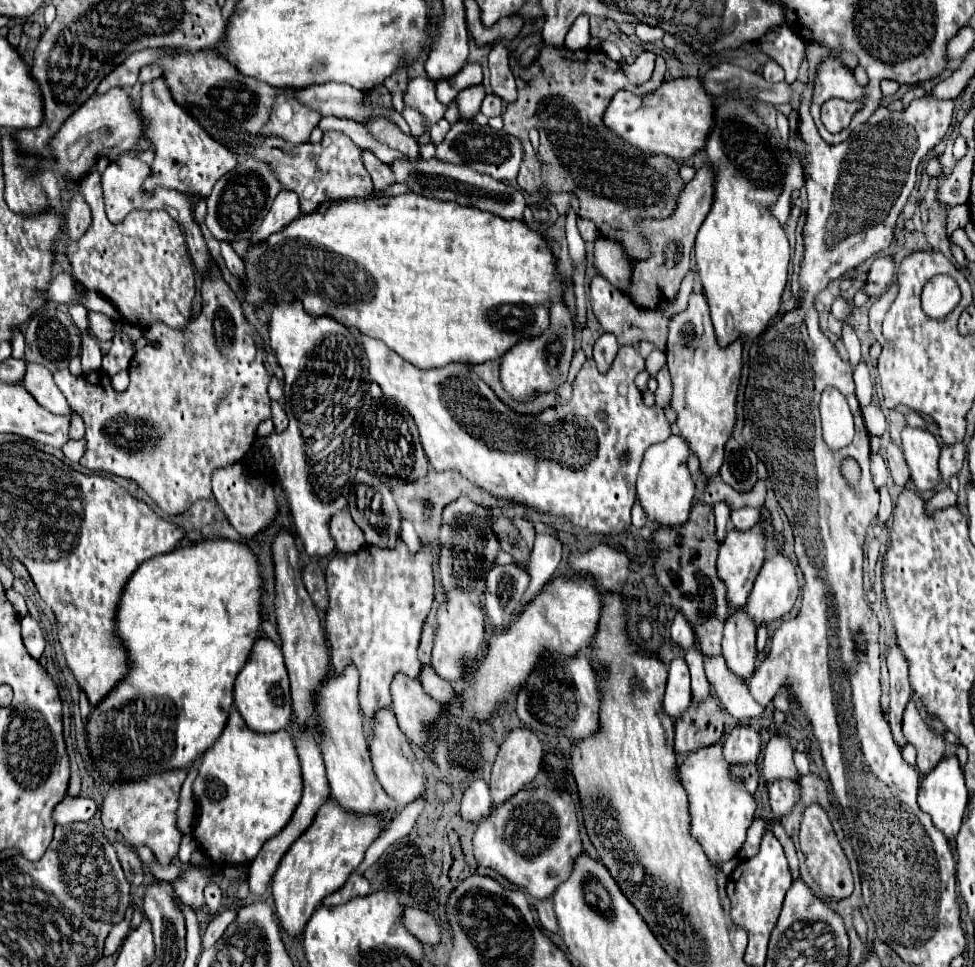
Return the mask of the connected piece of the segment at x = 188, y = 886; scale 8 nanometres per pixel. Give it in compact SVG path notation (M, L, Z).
M198 868L186 870L184 876L174 882L176 890L180 890L180 900L184 902L184 906L188 906L194 912L202 910L206 906L204 888L210 880L212 878L208 874L204 874L204 870L198 870Z

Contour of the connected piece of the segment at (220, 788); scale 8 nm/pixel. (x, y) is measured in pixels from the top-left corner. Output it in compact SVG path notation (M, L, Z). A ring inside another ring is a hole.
M232 710L220 738L200 758L198 778L194 782L194 796L198 800L198 822L194 838L202 848L202 852L214 864L220 866L250 864L264 846L264 842L276 836L290 822L302 796L300 760L290 732L288 730L278 730L270 734L254 732L246 726L240 712Z

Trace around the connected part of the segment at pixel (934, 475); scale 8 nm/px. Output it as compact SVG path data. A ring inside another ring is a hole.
M906 426L902 430L902 452L916 488L920 492L936 488L936 484L940 482L938 472L940 446L936 436L926 430Z

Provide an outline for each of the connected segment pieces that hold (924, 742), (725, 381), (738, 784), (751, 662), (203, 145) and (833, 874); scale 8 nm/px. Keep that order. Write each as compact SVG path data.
M910 700L904 712L904 736L918 752L918 770L926 774L944 756L944 736L934 732L926 720L922 720L916 702Z
M692 294L684 312L676 314L670 322L666 344L668 370L674 384L672 408L678 412L680 436L700 460L700 472L710 480L718 474L724 462L724 444L732 436L736 422L736 392L740 386L742 370L742 342L720 348L712 330L708 302L702 294Z
M712 744L704 750L692 752L680 766L680 780L690 802L692 836L716 866L732 860L746 840L746 830L754 820L758 804L742 780L730 776L730 764L722 756L722 744Z
M736 610L736 614L730 614L726 620L722 656L728 670L740 680L750 678L756 670L756 626L752 626L744 610Z
M164 78L142 84L142 116L144 138L154 152L150 166L152 174L144 180L142 190L154 192L154 188L178 190L188 198L208 198L214 184L236 166L236 156L226 146L218 144L190 114L186 114L172 98Z
M812 804L810 808L804 810L800 838L802 838L802 852L804 852L806 864L810 866L810 874L820 884L822 896L826 900L848 898L852 894L852 890L854 890L850 864L848 864L848 858L844 856L844 850L838 844L838 838L836 838L834 830L832 830L832 824L830 824L826 812L818 804Z

